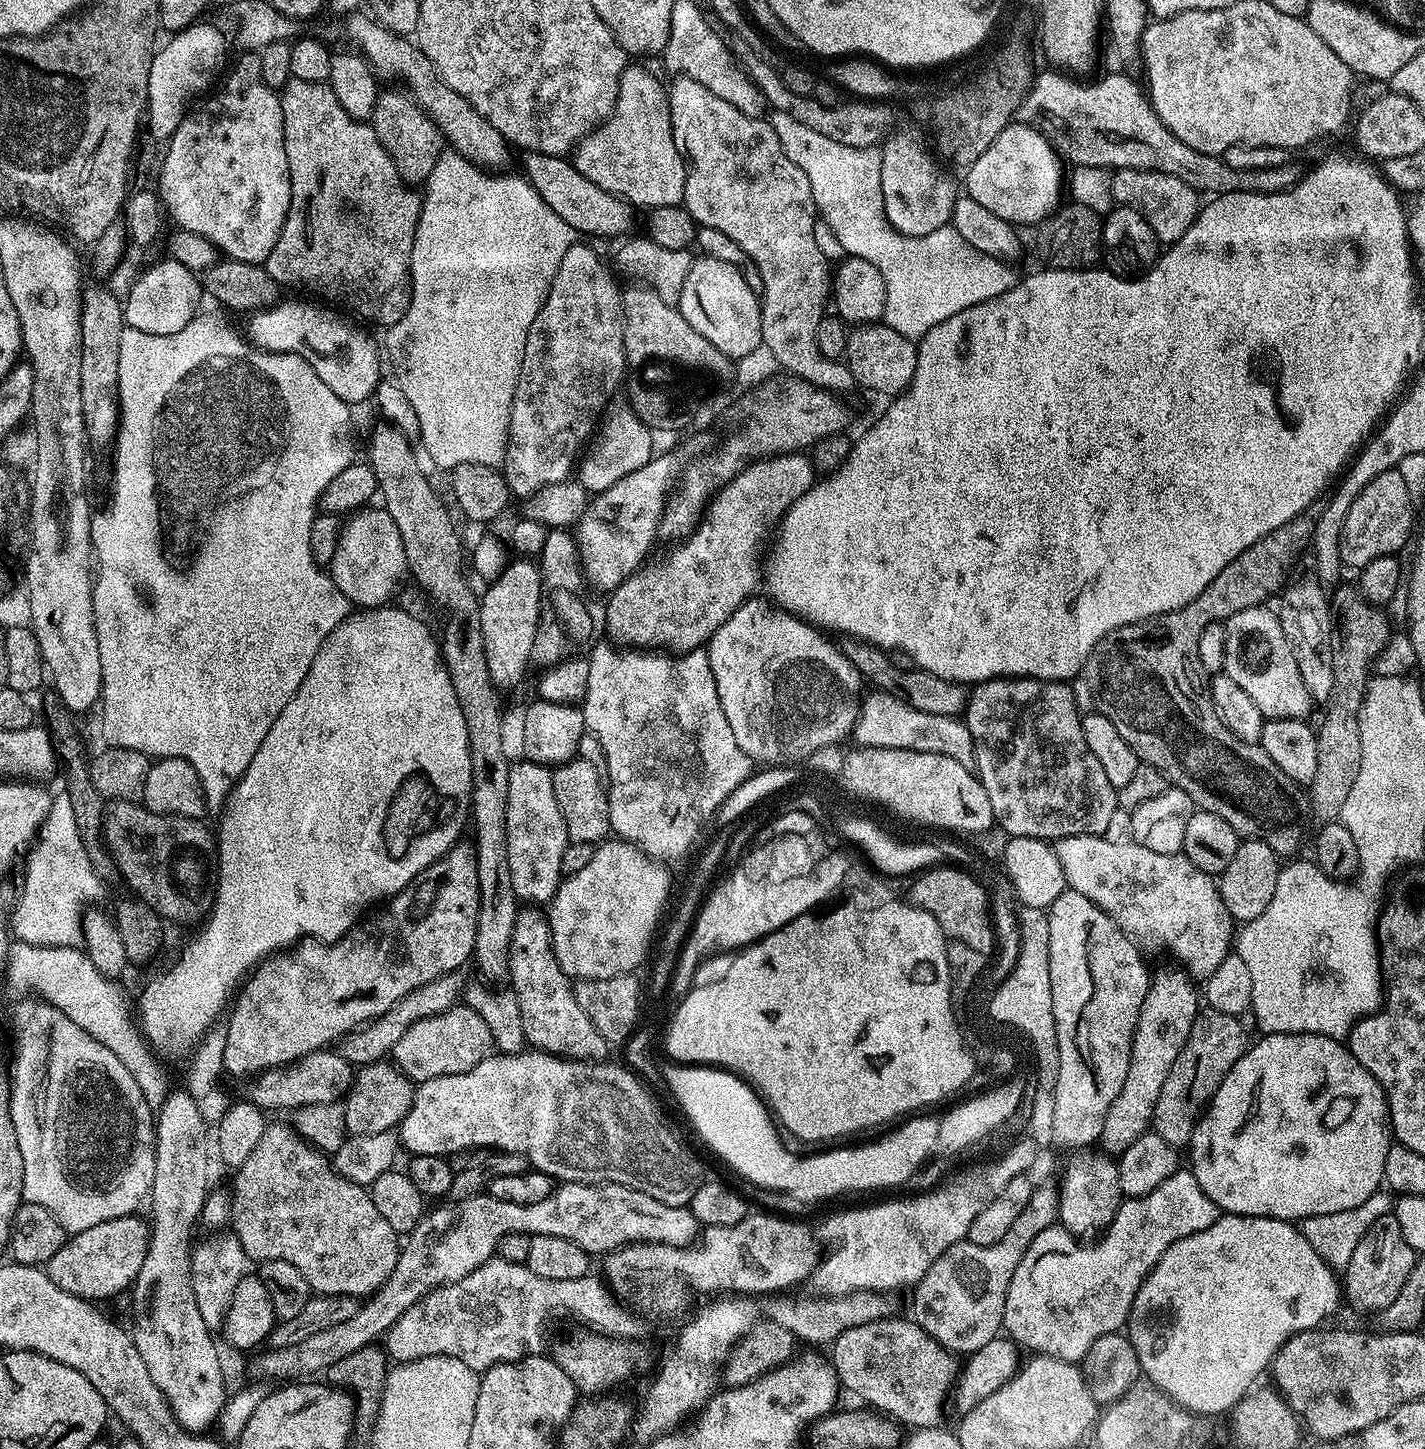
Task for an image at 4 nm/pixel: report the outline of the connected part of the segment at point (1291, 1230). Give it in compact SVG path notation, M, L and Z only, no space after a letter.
M1224 1214L1214 1226L1174 1242L1174 1246L1170 1246L1170 1250L1166 1250L1166 1254L1162 1254L1162 1258L1152 1267L1152 1271L1148 1273L1134 1298L1132 1309L1128 1314L1126 1335L1136 1351L1141 1373L1151 1383L1155 1384L1161 1392L1166 1393L1170 1399L1176 1401L1181 1408L1187 1408L1189 1412L1195 1412L1201 1416L1215 1417L1216 1412L1225 1411L1224 1413L1227 1413L1236 1407L1236 1403L1243 1396L1248 1395L1250 1389L1255 1385L1252 1383L1255 1382L1256 1376L1262 1375L1263 1372L1265 1375L1276 1351L1291 1336L1325 1323L1324 1315L1336 1304L1336 1292L1338 1296L1337 1277L1333 1275L1321 1256L1312 1249L1310 1242L1306 1242L1306 1238L1301 1236L1291 1223L1283 1220Z

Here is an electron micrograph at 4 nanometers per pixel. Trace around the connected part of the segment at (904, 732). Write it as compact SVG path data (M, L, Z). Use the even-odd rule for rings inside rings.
M876 690L873 693L869 700L867 697L863 701L860 719L854 730L857 745L865 748L901 748L926 754L942 754L946 758L954 758L954 762L962 762L962 766L973 767L974 738L963 719L922 714L922 710L914 710L914 706L910 706L905 700L894 698L889 692Z

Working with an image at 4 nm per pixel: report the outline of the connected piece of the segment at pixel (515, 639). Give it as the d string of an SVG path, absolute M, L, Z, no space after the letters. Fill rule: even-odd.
M531 559L517 560L479 597L486 666L490 666L490 678L497 690L516 688L523 682L532 664L534 638L542 624L541 570Z

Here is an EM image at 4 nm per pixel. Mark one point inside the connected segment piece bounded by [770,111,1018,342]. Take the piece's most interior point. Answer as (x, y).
(929, 278)

